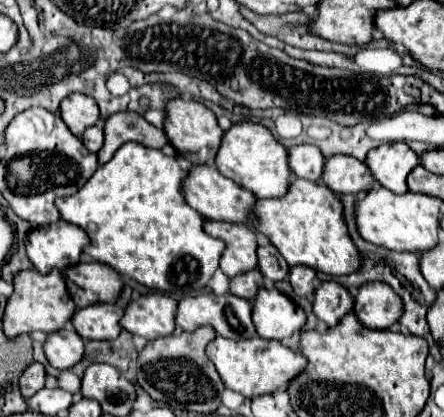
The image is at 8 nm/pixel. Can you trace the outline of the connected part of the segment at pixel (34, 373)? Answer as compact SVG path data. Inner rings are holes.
M30 363L20 375L20 393L22 397L32 397L46 383L46 371L40 363Z

